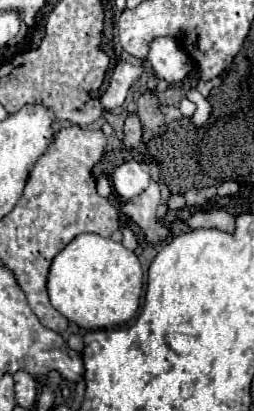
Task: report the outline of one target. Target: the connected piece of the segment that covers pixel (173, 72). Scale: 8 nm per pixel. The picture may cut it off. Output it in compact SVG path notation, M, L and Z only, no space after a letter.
M159 37L151 43L149 63L157 79L167 81L171 87L183 87L183 81L193 67L191 59L181 49L181 45L171 41L169 37Z

